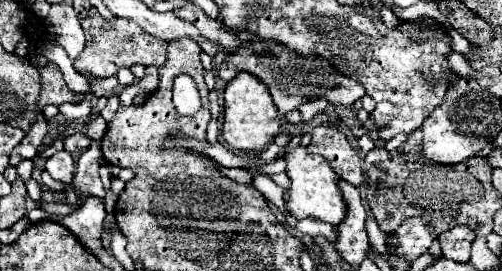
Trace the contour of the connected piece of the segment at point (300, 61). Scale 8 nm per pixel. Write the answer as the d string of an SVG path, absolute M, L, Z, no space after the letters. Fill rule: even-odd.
M272 41L272 47L280 51L282 55L276 55L276 59L258 59L258 55L252 55L252 51L238 51L236 57L226 57L224 63L218 69L218 77L222 81L232 81L240 71L250 71L254 73L266 87L270 89L270 95L282 115L286 115L292 109L298 109L306 101L316 101L324 97L328 103L334 105L352 105L354 101L362 99L366 95L364 87L360 83L354 83L354 79L346 79L346 75L340 75L338 71L332 71L324 59L310 55L310 57L298 57L296 53L288 51L282 43Z

